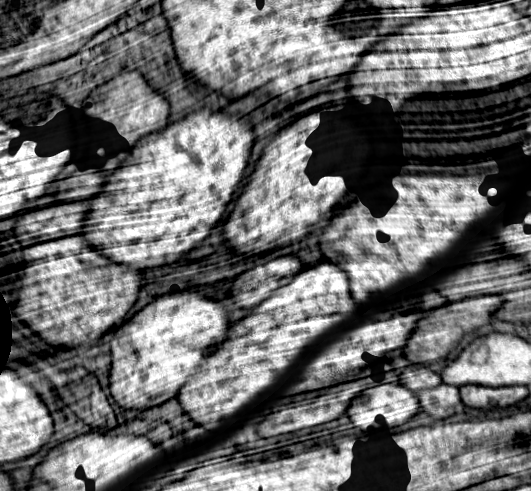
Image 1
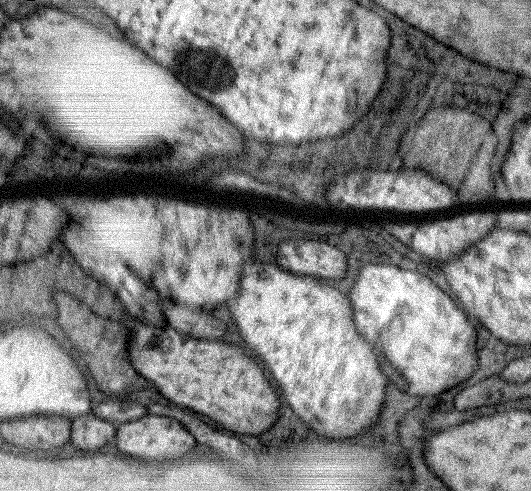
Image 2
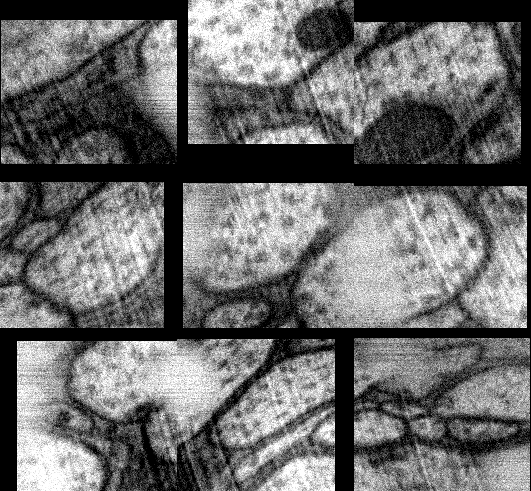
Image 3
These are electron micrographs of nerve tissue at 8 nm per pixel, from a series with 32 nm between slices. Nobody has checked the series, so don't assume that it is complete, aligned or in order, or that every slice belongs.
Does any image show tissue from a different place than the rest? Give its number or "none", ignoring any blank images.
none

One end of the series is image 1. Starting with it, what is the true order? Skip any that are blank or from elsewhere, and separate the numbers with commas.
1, 2, 3

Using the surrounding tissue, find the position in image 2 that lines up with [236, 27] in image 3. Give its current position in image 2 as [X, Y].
[300, 65]

